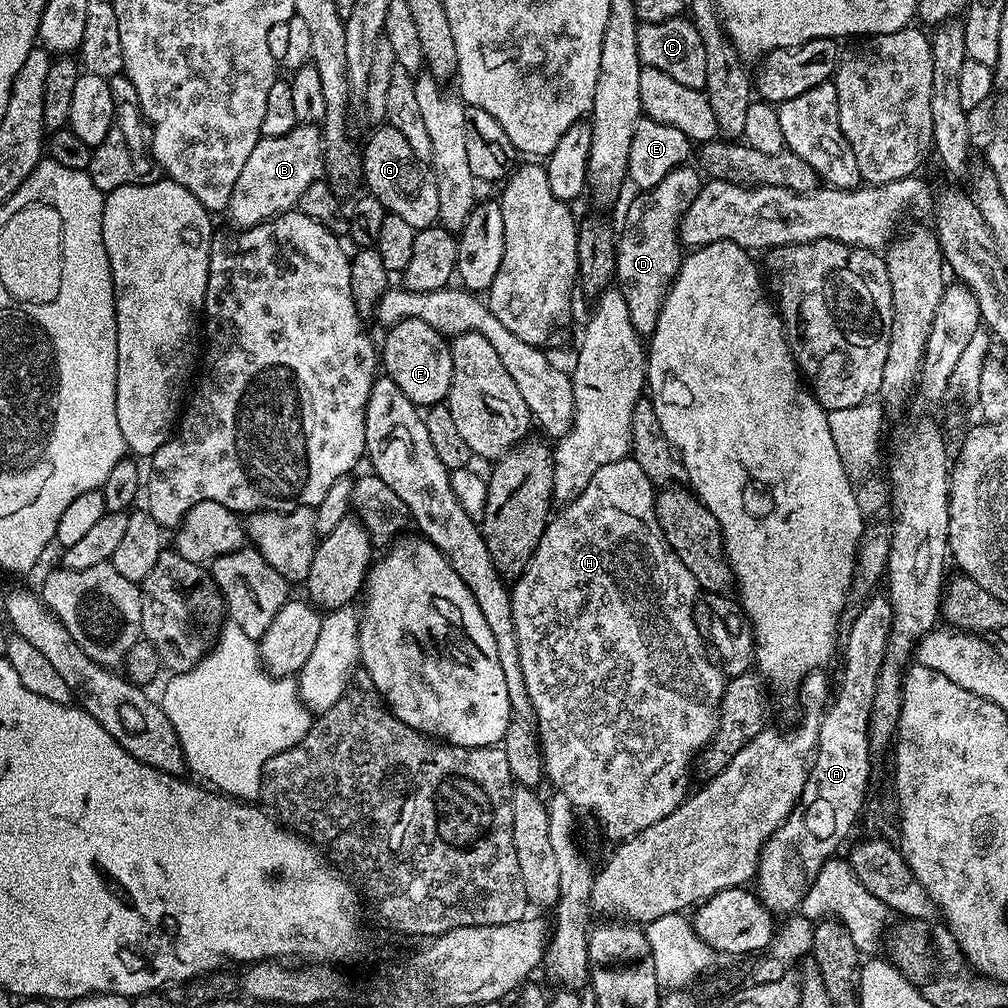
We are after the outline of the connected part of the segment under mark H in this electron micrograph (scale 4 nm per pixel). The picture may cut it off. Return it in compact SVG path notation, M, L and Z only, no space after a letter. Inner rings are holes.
M625 458L625 459L623 459L623 460L619 460L619 461L618 461L618 462L610 462L610 466L602 466L602 470L594 470L594 474L593 474L593 475L592 475L592 477L591 477L591 478L590 478L590 482L586 482L586 486L585 486L585 487L584 487L584 489L582 489L582 491L580 491L580 493L578 493L578 495L577 495L577 496L576 496L576 497L575 497L575 498L573 498L573 499L572 499L572 500L569 500L569 501L567 501L567 503L565 503L565 504L564 504L564 505L563 505L563 507L561 507L561 508L564 508L564 509L562 509L562 510L561 510L561 512L560 512L560 513L558 513L558 512L559 512L559 511L557 511L557 512L556 512L556 513L555 513L555 515L553 515L553 516L552 516L552 517L551 517L551 519L549 519L549 521L548 521L548 529L546 529L546 530L545 530L545 531L544 531L544 533L543 533L543 534L542 534L542 538L541 538L541 539L540 539L540 541L539 541L539 542L538 542L538 546L537 546L537 547L536 547L536 549L535 549L535 550L534 550L534 554L533 554L533 555L532 555L532 556L531 556L531 558L530 558L530 559L528 559L528 565L527 565L527 566L526 566L526 567L524 567L524 573L522 573L522 575L521 575L521 576L518 576L518 577L515 577L515 580L514 580L514 583L513 583L513 584L512 584L512 585L511 585L511 588L510 588L510 591L511 591L511 593L512 593L512 617L513 617L513 618L514 618L514 626L515 626L515 627L516 627L516 633L517 633L517 634L518 634L518 654L519 654L519 655L520 655L520 661L521 661L521 662L522 662L522 678L526 678L526 694L530 694L530 702L531 702L531 703L532 703L532 716L533 716L533 717L534 717L534 721L535 721L535 720L536 720L536 726L535 726L535 724L534 724L534 732L535 732L535 734L536 734L536 736L537 736L537 737L538 737L538 741L539 741L539 747L540 747L540 754L541 754L541 756L543 756L543 758L544 758L544 775L545 775L545 777L546 777L546 780L547 780L547 783L549 783L549 782L550 782L550 783L552 783L552 784L553 784L553 785L552 785L552 786L551 786L551 787L552 787L552 788L553 788L553 789L555 789L555 791L557 791L557 792L561 792L561 793L562 793L562 794L566 794L566 798L570 798L570 802L571 802L571 803L572 803L572 806L573 806L573 808L575 808L575 809L577 809L577 810L583 810L583 808L585 808L585 810L586 810L586 811L588 811L588 812L593 812L593 814L594 814L594 815L596 815L596 816L597 816L597 818L598 818L598 819L600 819L600 820L601 820L601 822L602 822L602 823L604 823L604 832L605 832L605 834L606 834L606 835L608 835L608 836L609 836L609 838L610 838L610 839L612 839L612 840L614 840L614 841L613 841L613 842L621 842L621 841L624 841L624 840L628 840L628 839L630 839L630 838L631 838L631 837L632 837L632 836L634 836L634 835L636 835L636 834L638 834L638 833L639 833L639 832L640 832L640 831L642 831L642 830L644 830L644 829L646 829L646 828L647 828L647 827L648 827L648 826L652 826L652 825L654 825L654 822L659 822L659 821L661 821L661 820L662 820L662 818L665 818L665 817L666 817L666 815L668 815L668 814L670 814L670 813L671 813L671 812L672 812L672 811L674 811L674 810L675 810L675 808L676 808L676 807L678 807L678 806L679 806L679 805L680 805L680 804L681 804L681 803L683 803L683 801L684 801L684 800L685 800L685 799L686 799L686 793L687 793L687 792L688 792L688 791L689 791L689 788L688 788L688 767L690 767L690 766L691 766L691 764L692 764L692 767L693 767L693 764L694 764L694 761L695 761L695 760L696 760L696 759L697 759L697 757L699 757L699 755L700 755L700 753L701 753L701 752L703 752L703 751L704 751L704 747L706 747L706 745L707 745L707 744L708 744L708 743L709 743L709 742L710 742L710 741L712 741L712 736L713 736L713 734L714 734L714 733L716 733L716 727L717 727L717 726L718 726L718 722L719 722L719 721L720 721L720 714L719 714L719 710L720 710L720 699L721 699L721 698L722 698L722 694L723 694L723 693L724 693L724 686L725 686L725 683L726 683L726 677L725 677L725 675L724 675L724 673L723 673L723 672L721 672L721 670L720 670L720 666L719 666L719 664L717 664L717 663L716 663L716 661L715 661L715 659L713 659L713 657L712 657L712 656L711 656L711 655L710 655L710 653L709 653L709 651L708 651L708 649L707 649L707 647L706 647L706 645L705 645L705 643L704 643L704 640L703 640L703 639L702 639L702 637L701 637L701 636L700 636L700 635L699 635L699 634L698 634L698 626L694 626L694 606L695 606L695 605L696 605L696 598L697 598L697 595L698 595L698 585L697 585L697 583L696 583L696 579L695 579L695 578L694 578L694 574L690 574L690 570L686 570L686 566L682 566L682 562L681 562L681 561L680 561L680 559L679 559L679 558L678 558L678 554L674 554L674 550L673 550L673 549L672 549L672 548L671 548L671 547L670 547L670 545L668 545L668 543L667 543L667 542L666 542L666 538L665 538L665 537L664 537L664 535L663 535L663 534L662 534L662 530L661 530L661 529L660 529L660 527L659 527L659 526L658 526L658 518L657 518L657 517L656 517L656 493L657 493L657 489L656 489L656 488L655 488L655 487L654 487L654 486L653 486L653 484L652 484L652 483L651 483L651 482L650 482L650 478L646 478L646 473L645 473L645 472L643 472L643 470L642 470L642 466L638 466L638 462L634 462L634 461L633 461L633 460L631 460L631 459L630 459L630 458Z

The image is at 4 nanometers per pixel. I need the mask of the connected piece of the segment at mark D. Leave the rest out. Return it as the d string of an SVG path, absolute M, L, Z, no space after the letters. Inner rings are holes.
M695 167L675 168L666 174L666 178L662 178L662 182L658 182L658 186L637 191L637 196L629 202L624 212L624 229L619 229L616 241L614 284L620 289L622 298L626 298L630 322L634 322L634 330L638 333L652 333L658 322L668 288L680 269L680 221L694 198L698 198L701 183L701 173Z

